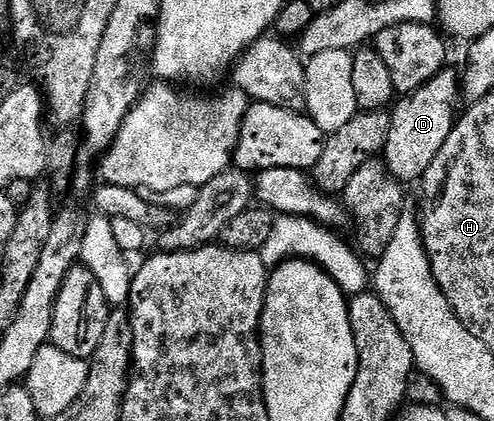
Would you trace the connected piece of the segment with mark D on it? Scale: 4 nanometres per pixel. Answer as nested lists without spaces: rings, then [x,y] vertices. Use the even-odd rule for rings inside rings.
[[[444,69],[433,77],[421,89],[412,95],[402,96],[390,108],[391,128],[389,141],[385,141],[381,158],[386,163],[389,173],[404,185],[422,180],[423,174],[433,165],[437,153],[449,141],[449,133],[455,128],[461,99],[461,75],[452,69]]]

